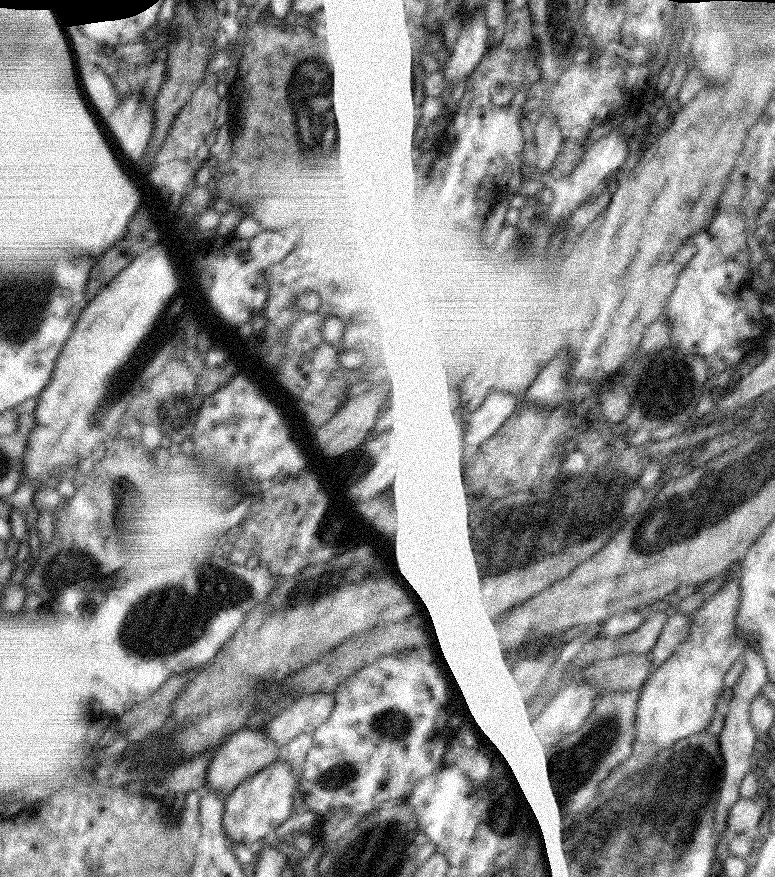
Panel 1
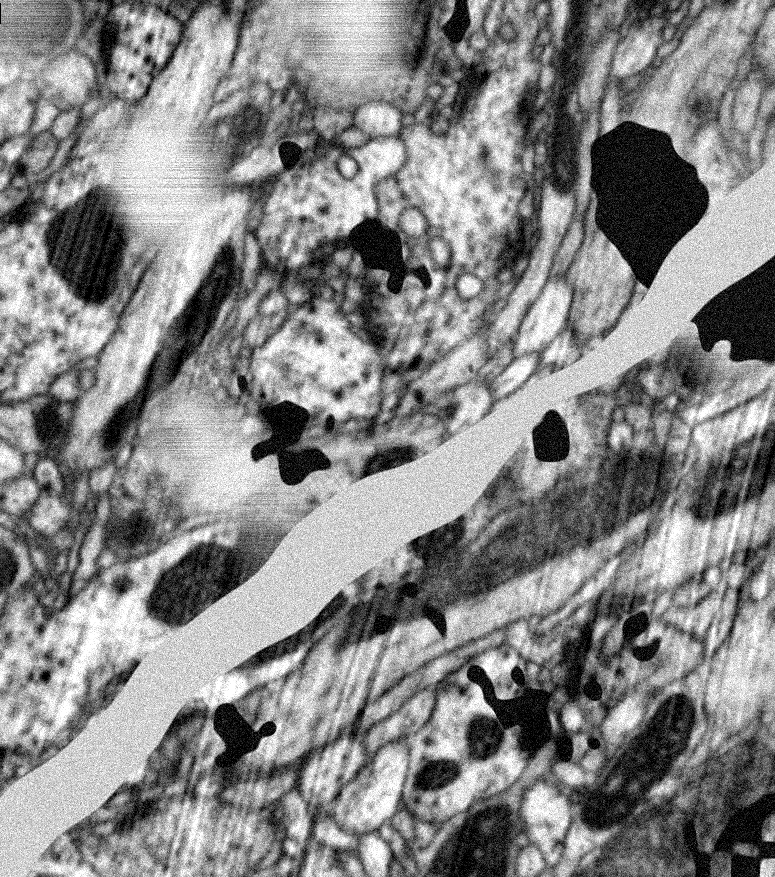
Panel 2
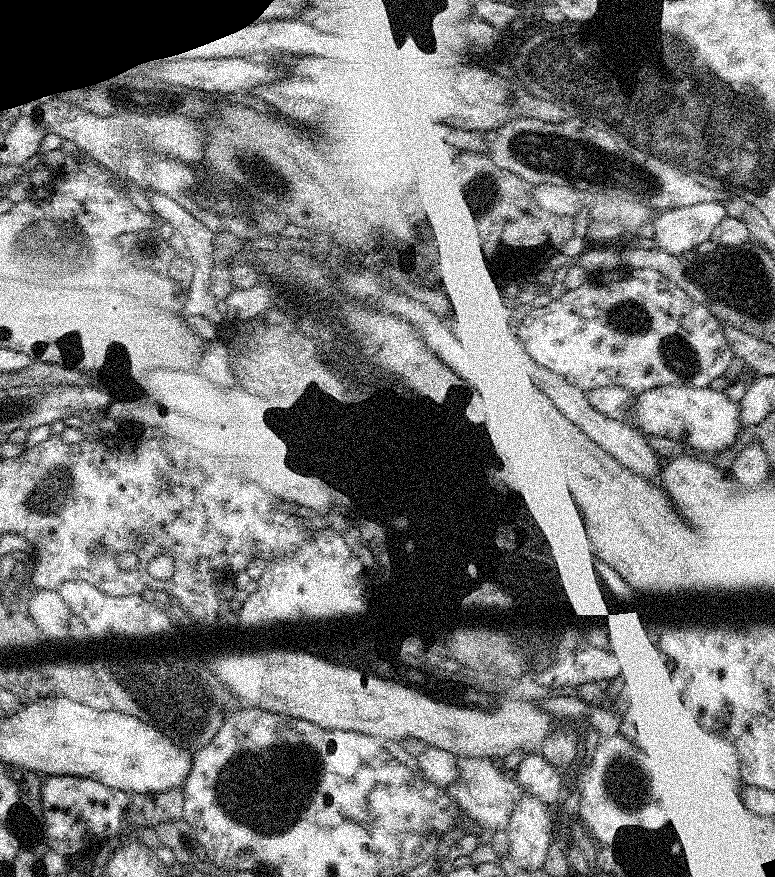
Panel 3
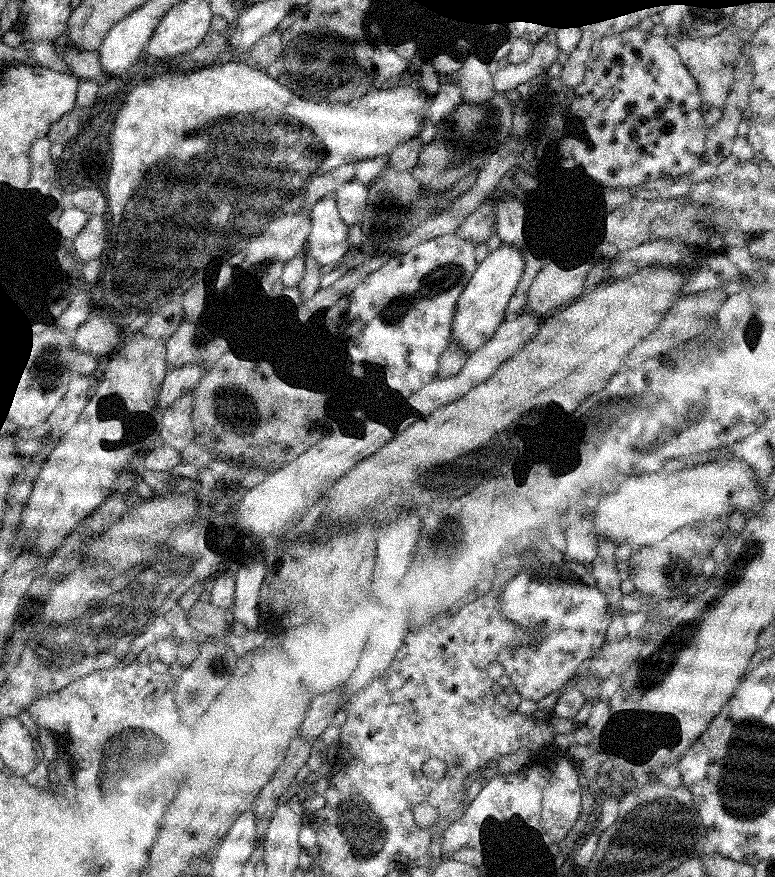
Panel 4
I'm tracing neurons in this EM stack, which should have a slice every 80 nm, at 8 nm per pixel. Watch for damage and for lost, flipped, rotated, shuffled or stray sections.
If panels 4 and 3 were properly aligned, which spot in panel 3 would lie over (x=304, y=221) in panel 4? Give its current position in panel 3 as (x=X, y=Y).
(x=691, y=196)

